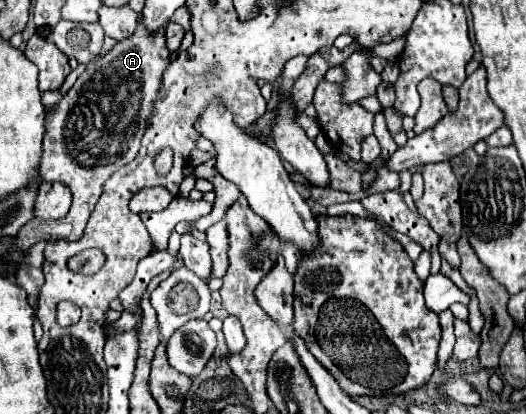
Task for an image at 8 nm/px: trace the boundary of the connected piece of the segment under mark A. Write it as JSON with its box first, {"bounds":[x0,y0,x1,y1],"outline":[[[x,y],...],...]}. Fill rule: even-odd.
{"bounds":[16,20,170,250],"outline":[[[138,20],[138,28],[132,36],[116,42],[108,54],[86,66],[76,84],[60,102],[56,102],[56,110],[46,108],[46,136],[40,174],[44,182],[65,182],[74,194],[66,220],[42,222],[32,218],[20,230],[16,238],[16,246],[20,250],[28,250],[32,244],[46,238],[78,240],[84,234],[88,216],[100,198],[102,184],[114,170],[118,170],[118,166],[132,162],[140,148],[146,118],[152,114],[152,102],[158,96],[168,56],[170,52],[164,46],[164,30],[146,34],[144,24]]]}

